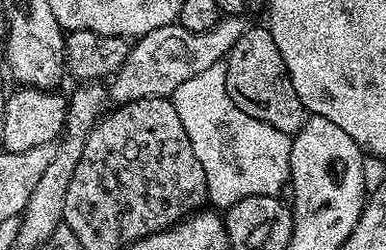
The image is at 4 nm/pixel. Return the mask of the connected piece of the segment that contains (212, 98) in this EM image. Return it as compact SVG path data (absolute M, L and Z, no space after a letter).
M226 62L190 77L170 96L178 109L178 121L194 145L194 157L202 161L206 173L208 203L216 209L233 207L242 197L279 196L282 185L289 182L291 138L274 125L266 125L238 109L226 93Z

